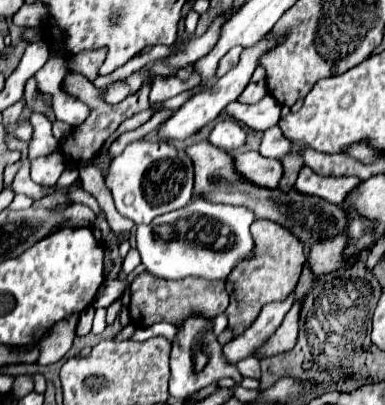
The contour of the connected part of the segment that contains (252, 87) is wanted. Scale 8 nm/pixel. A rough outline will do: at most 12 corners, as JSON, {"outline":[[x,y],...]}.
{"outline":[[265,80],[249,82],[241,104],[259,102],[269,90]]}

